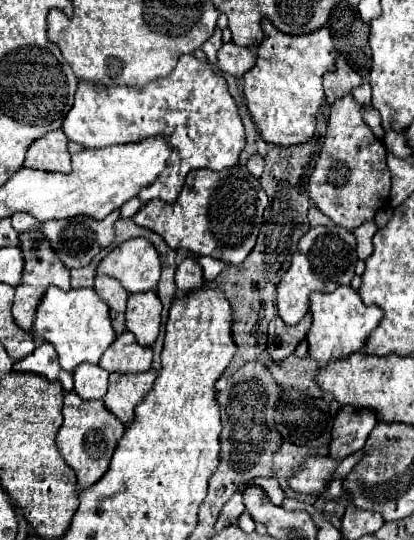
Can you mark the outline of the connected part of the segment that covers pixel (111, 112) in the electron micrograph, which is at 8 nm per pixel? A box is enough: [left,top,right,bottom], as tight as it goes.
[61,56,245,204]

